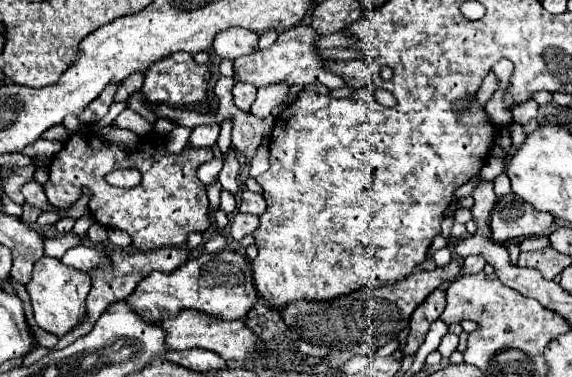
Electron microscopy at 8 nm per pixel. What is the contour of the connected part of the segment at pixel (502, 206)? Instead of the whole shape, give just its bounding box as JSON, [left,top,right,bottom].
[490,193,554,243]

